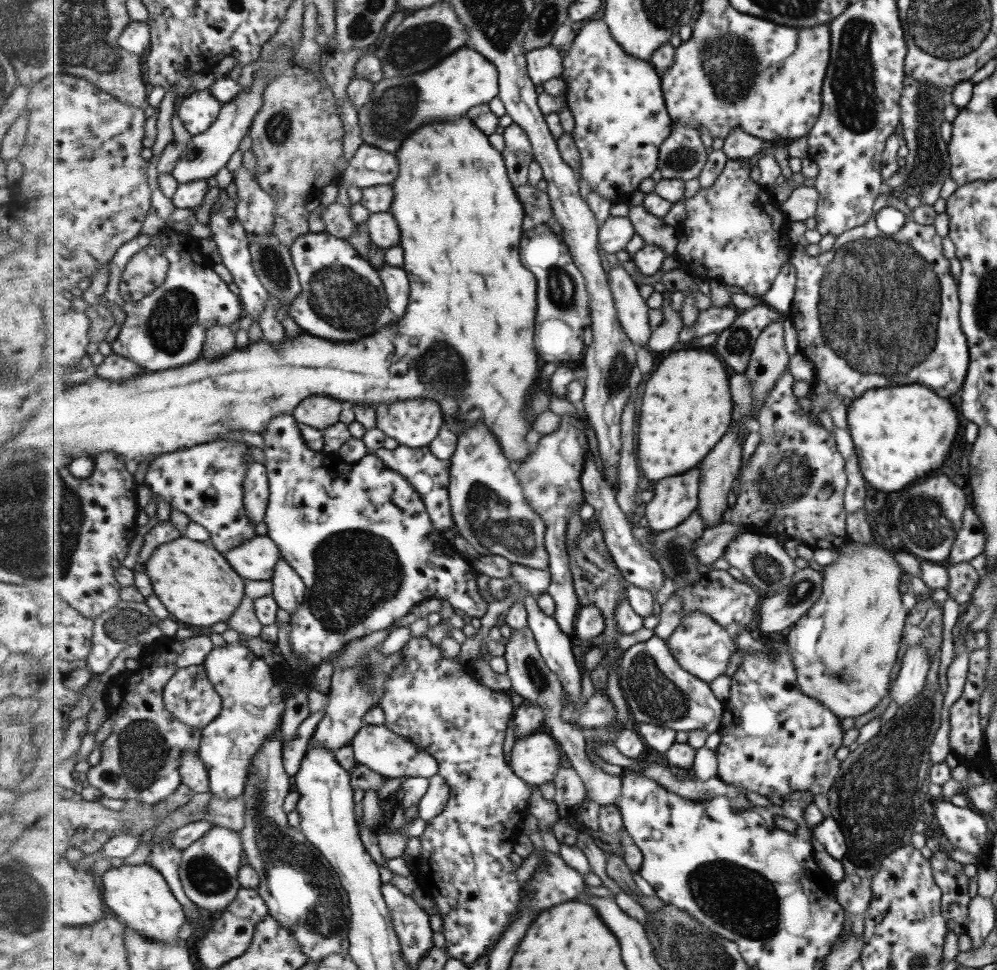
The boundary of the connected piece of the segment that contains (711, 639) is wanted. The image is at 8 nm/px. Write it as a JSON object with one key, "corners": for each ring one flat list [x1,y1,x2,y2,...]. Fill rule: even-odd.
{"corners":[[691,611,682,617,680,624,666,641,673,657,679,661,683,669,709,683,725,675,731,656,737,650,731,634,716,620,713,620,711,615,703,611]]}

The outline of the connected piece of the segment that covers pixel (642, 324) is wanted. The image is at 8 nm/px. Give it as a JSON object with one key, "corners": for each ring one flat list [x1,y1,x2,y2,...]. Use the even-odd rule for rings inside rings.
{"corners":[[612,267,608,272,610,287,618,307,619,319,630,339,638,346,645,346,651,338,651,308,648,299,639,294,638,284,622,267]]}

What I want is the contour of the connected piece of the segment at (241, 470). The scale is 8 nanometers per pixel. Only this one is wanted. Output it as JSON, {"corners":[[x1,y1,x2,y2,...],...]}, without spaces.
{"corners":[[209,442,181,452,159,456,145,474,145,485,151,490,155,503,157,497,189,516,211,532,219,552,229,552,257,537,256,524,248,517,244,501,244,482,249,465,243,454,252,456,248,442]]}

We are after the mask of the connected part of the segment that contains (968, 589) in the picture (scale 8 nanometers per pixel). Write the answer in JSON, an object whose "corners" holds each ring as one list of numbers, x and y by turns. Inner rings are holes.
{"corners":[[968,563,945,566,945,572,948,576,947,587,945,587,947,596,953,599,957,606,967,603,980,578,977,572]]}

